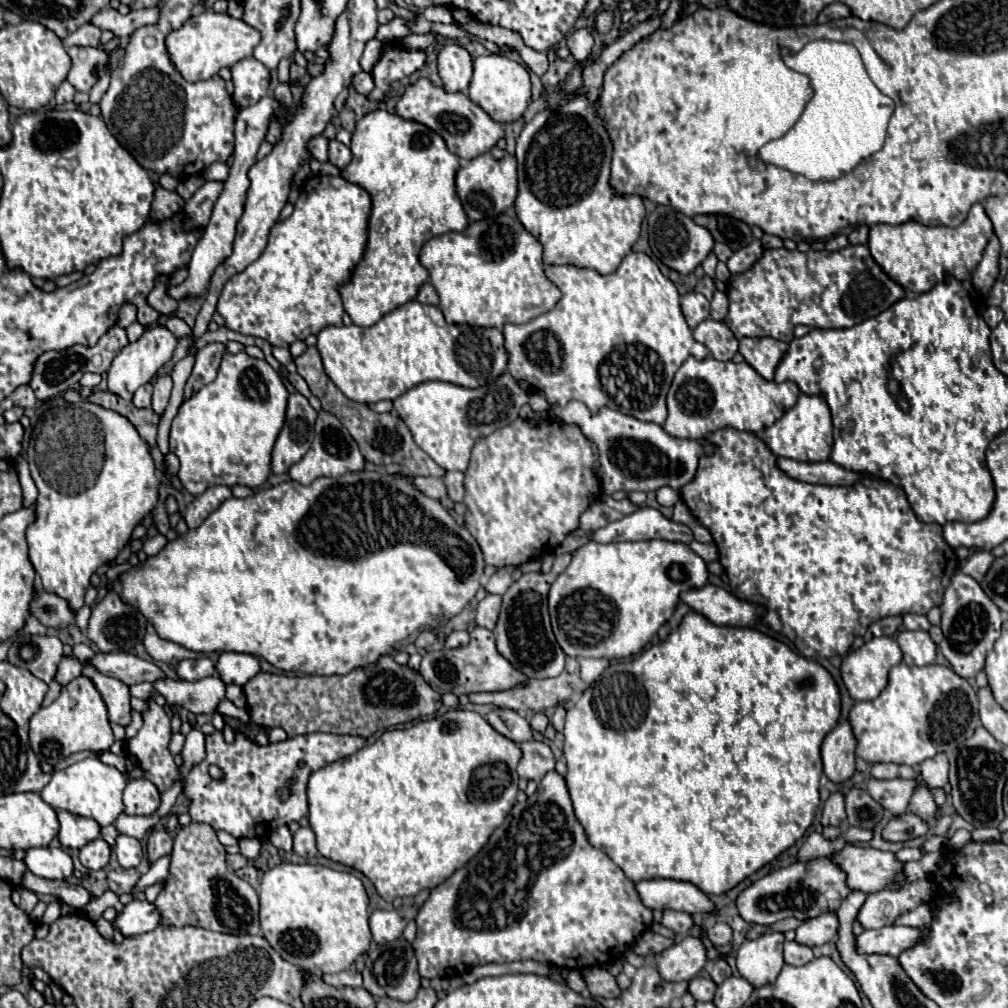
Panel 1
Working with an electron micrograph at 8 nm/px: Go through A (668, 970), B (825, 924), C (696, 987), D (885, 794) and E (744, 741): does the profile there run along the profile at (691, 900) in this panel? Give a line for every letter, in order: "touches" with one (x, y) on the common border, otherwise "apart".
A: apart
B: apart
C: apart
D: apart
E: touches (675, 879)

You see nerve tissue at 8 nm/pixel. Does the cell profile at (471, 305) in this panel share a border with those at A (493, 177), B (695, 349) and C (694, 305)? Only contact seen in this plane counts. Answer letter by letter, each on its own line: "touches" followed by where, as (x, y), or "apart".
A: touches (487, 218)
B: touches (542, 313)
C: apart

